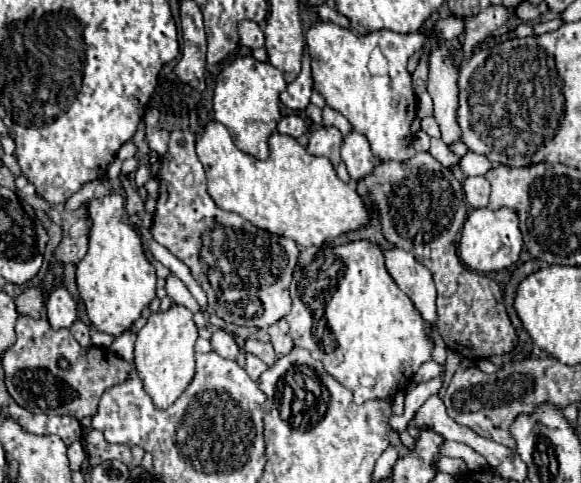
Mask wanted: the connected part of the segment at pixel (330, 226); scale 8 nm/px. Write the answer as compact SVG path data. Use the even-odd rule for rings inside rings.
M206 123L196 141L196 155L206 171L208 195L220 209L238 213L254 227L288 237L298 247L320 247L324 241L368 223L370 215L362 197L354 185L338 179L326 157L310 155L294 137L282 133L272 133L268 143L270 157L260 161L234 145L222 123Z

